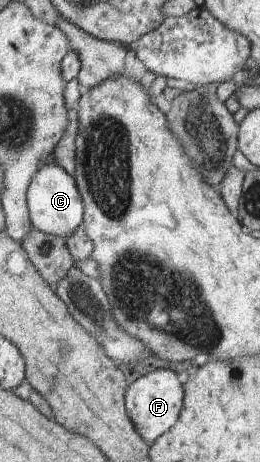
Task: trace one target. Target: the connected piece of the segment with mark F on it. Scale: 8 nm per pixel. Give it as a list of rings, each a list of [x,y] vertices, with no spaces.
[[[168,368],[156,369],[145,376],[140,376],[129,385],[126,394],[127,410],[142,437],[150,443],[176,425],[184,398],[184,384],[180,383],[176,372]]]

